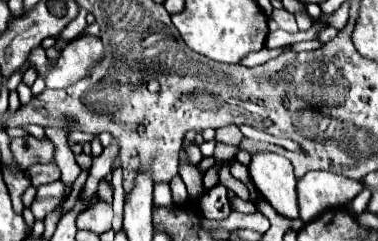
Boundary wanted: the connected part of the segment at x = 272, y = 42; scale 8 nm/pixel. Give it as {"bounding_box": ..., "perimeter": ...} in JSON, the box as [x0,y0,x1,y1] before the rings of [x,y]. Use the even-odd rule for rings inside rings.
{"bounding_box":[265,21,327,49],"perimeter":[[[317,21],[309,31],[297,31],[297,33],[287,33],[287,31],[275,31],[275,33],[269,33],[269,39],[265,43],[267,49],[277,49],[277,47],[283,47],[283,45],[289,45],[289,43],[297,43],[297,41],[307,41],[307,39],[317,39],[319,35],[319,29],[327,27],[325,21]]]}

